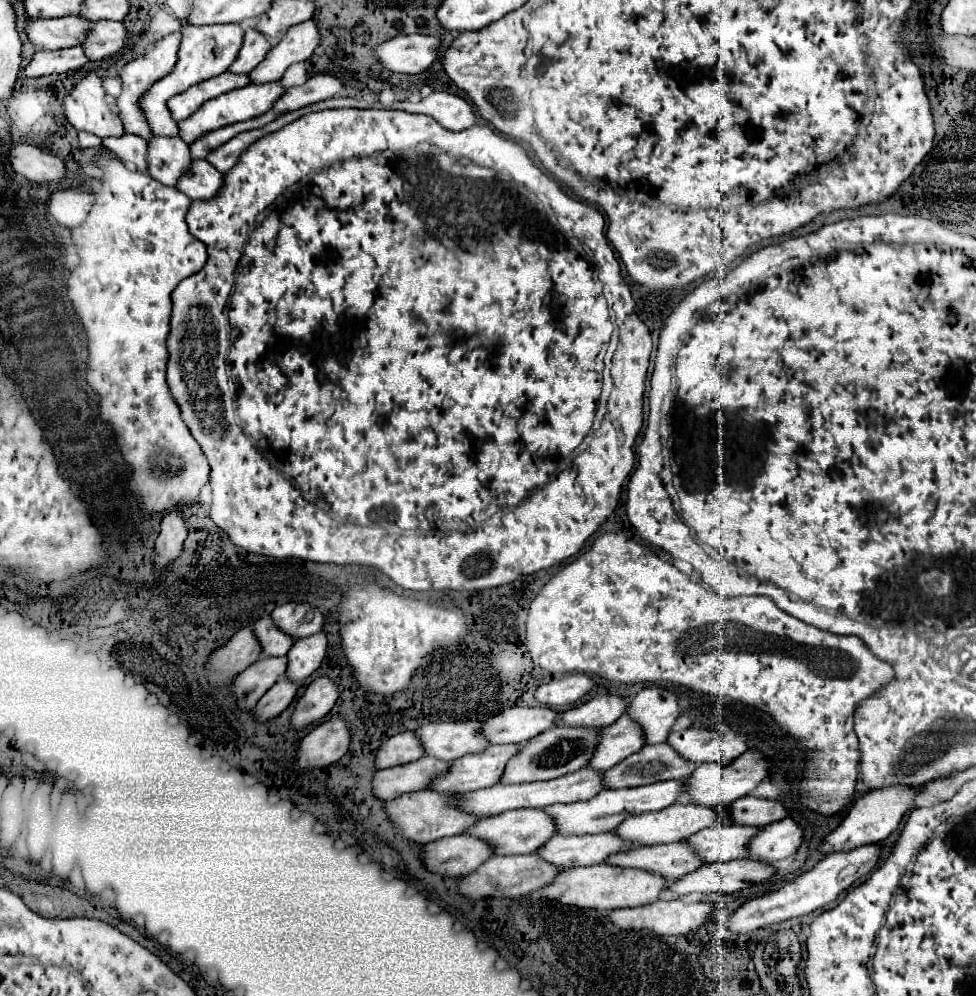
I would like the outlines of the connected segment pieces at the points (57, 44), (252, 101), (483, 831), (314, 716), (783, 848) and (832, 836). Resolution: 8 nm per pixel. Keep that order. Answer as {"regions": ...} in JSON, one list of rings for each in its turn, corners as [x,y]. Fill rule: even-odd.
{"regions":[[[[79,15],[53,17],[53,19],[29,19],[25,25],[25,33],[35,49],[65,49],[83,43],[87,29],[93,23],[83,21]]],[[[277,81],[277,83],[267,83],[267,85],[245,85],[241,89],[235,89],[235,91],[229,91],[229,93],[223,93],[219,97],[215,97],[213,101],[207,101],[201,105],[199,111],[195,111],[191,117],[179,121],[179,137],[189,143],[189,141],[195,141],[195,137],[203,135],[203,133],[209,133],[213,129],[219,129],[223,125],[233,125],[233,123],[239,123],[239,121],[247,121],[251,117],[259,117],[263,115],[267,109],[271,109],[271,105],[283,95],[285,87]]],[[[517,809],[493,817],[483,817],[463,833],[485,841],[493,849],[493,855],[527,855],[535,853],[549,837],[555,835],[555,825],[551,823],[551,817],[547,817],[547,813],[543,813],[541,809]]],[[[329,677],[315,679],[307,687],[303,697],[297,701],[295,711],[289,719],[291,727],[293,729],[303,729],[303,727],[309,727],[309,725],[317,723],[319,719],[323,719],[333,709],[337,697],[339,697],[337,687]]],[[[785,817],[781,821],[761,827],[751,837],[747,845],[747,857],[763,863],[781,861],[799,849],[801,839],[803,839],[801,827],[793,819]]],[[[895,785],[895,787],[885,787],[885,789],[877,789],[877,791],[871,791],[871,793],[863,795],[849,809],[849,815],[845,815],[841,825],[821,839],[821,845],[819,845],[821,855],[825,857],[829,853],[851,851],[851,849],[857,849],[861,845],[883,841],[889,833],[893,833],[899,827],[903,815],[909,809],[913,809],[913,799],[915,799],[917,793],[919,791],[911,793],[911,789],[899,789],[899,785]]]]}

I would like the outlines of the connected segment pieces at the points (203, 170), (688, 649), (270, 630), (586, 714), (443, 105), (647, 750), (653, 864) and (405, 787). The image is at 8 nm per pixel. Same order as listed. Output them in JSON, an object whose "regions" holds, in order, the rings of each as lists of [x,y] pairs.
{"regions":[[[[193,159],[191,167],[179,177],[177,189],[189,199],[211,199],[223,185],[223,175],[205,159]]],[[[603,533],[603,535],[599,535],[595,541],[593,541],[593,545],[591,545],[591,549],[589,551],[585,551],[581,557],[577,557],[573,563],[569,563],[569,565],[565,565],[559,573],[555,573],[545,585],[543,585],[543,589],[539,591],[539,595],[531,601],[531,605],[529,605],[529,615],[527,615],[527,653],[529,653],[529,657],[531,657],[531,661],[535,663],[535,665],[539,665],[545,673],[585,673],[585,675],[597,675],[597,677],[603,677],[603,679],[607,679],[607,681],[613,681],[613,683],[627,683],[627,685],[633,685],[633,683],[649,683],[649,684],[662,684],[669,682],[669,684],[675,684],[683,687],[687,687],[687,689],[693,689],[693,691],[697,691],[697,693],[703,693],[703,695],[715,695],[715,697],[731,697],[731,699],[735,699],[735,701],[739,701],[739,703],[745,703],[745,705],[749,705],[749,707],[755,707],[755,709],[759,709],[759,711],[763,711],[763,713],[767,713],[769,717],[773,717],[779,725],[781,725],[781,731],[785,733],[785,735],[789,735],[789,737],[793,737],[793,739],[797,739],[801,745],[803,745],[803,749],[807,751],[807,755],[811,757],[811,760],[808,760],[805,770],[799,775],[799,777],[795,778],[793,782],[796,785],[796,792],[798,796],[799,803],[803,805],[803,807],[807,807],[807,809],[811,809],[811,811],[815,811],[815,813],[821,813],[821,815],[827,815],[827,817],[831,817],[831,815],[837,815],[837,813],[841,813],[849,803],[851,803],[851,799],[853,799],[853,793],[855,793],[855,783],[857,783],[857,767],[859,767],[859,761],[861,761],[861,751],[859,751],[859,741],[857,741],[857,735],[855,735],[855,731],[853,731],[853,715],[855,715],[855,709],[857,709],[857,705],[861,703],[861,701],[865,701],[865,699],[869,699],[869,697],[873,697],[873,695],[877,695],[885,685],[889,685],[893,679],[895,679],[895,671],[893,671],[893,665],[891,663],[887,663],[887,661],[881,661],[877,655],[873,655],[869,649],[867,649],[867,645],[859,639],[859,637],[855,637],[855,635],[835,635],[835,633],[831,633],[831,631],[823,631],[823,629],[819,629],[819,627],[813,627],[813,625],[807,625],[807,623],[803,623],[801,619],[797,619],[797,617],[793,617],[793,615],[787,615],[785,611],[781,611],[771,599],[767,599],[767,597],[721,597],[719,593],[715,593],[713,589],[709,589],[709,587],[705,587],[703,583],[693,583],[685,573],[681,573],[677,567],[673,567],[671,563],[667,563],[667,561],[663,561],[653,549],[649,549],[649,547],[645,547],[645,545],[641,545],[641,543],[637,543],[637,541],[633,541],[633,539],[629,539],[629,537],[625,537],[625,535],[621,535],[621,533]]],[[[261,617],[253,625],[253,633],[261,645],[261,655],[265,657],[283,657],[289,653],[293,641],[285,633],[279,633],[275,625],[271,625],[271,617]]],[[[599,695],[599,697],[593,697],[591,701],[583,703],[581,707],[563,711],[559,715],[557,725],[603,729],[625,713],[625,705],[627,705],[625,699],[621,699],[617,695]]],[[[435,91],[429,97],[421,99],[419,103],[397,101],[397,103],[393,103],[393,109],[429,115],[449,131],[463,131],[463,129],[469,129],[477,123],[477,117],[475,117],[471,105],[465,99],[451,95],[451,93]]],[[[667,743],[647,745],[641,751],[625,757],[611,769],[603,771],[603,785],[607,789],[621,789],[621,787],[639,787],[657,781],[669,779],[685,779],[691,775],[693,765],[683,761]]],[[[677,841],[675,845],[635,847],[635,849],[619,851],[615,855],[609,855],[605,863],[615,867],[643,869],[661,875],[665,879],[681,877],[683,873],[691,873],[691,869],[697,869],[701,865],[699,857],[693,857],[691,847],[685,841]]],[[[421,757],[419,761],[397,765],[391,769],[381,769],[373,773],[373,797],[379,801],[389,801],[391,797],[397,797],[399,793],[409,791],[421,791],[427,789],[429,781],[447,771],[445,761],[439,761],[435,757]]]]}

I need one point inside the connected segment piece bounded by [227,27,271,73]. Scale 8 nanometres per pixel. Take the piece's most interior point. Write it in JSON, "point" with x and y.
{"point":[255,47]}

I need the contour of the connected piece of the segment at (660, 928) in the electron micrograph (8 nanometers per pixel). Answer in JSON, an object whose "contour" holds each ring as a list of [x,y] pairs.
{"contour":[[[673,899],[673,901],[655,901],[643,907],[615,909],[615,911],[609,911],[607,917],[619,929],[649,929],[649,931],[655,931],[657,935],[685,935],[693,931],[695,927],[703,925],[705,921],[713,919],[713,911],[715,911],[713,903],[683,903],[679,899]]]}

